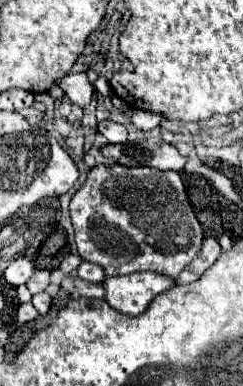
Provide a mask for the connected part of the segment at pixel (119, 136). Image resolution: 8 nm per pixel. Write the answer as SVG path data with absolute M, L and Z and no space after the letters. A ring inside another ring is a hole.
M103 120L99 122L99 132L111 142L111 144L123 144L127 142L127 128L119 122L113 120Z

